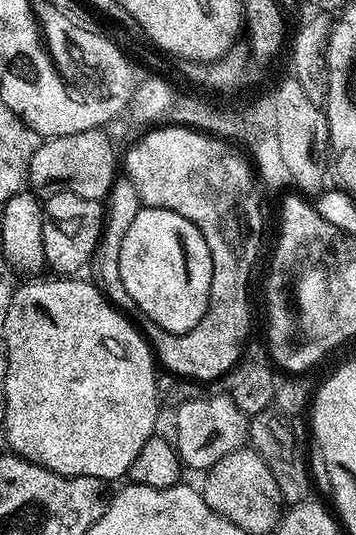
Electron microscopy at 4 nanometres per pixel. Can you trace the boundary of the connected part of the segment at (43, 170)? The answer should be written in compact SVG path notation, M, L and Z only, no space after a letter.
M101 128L43 139L34 156L30 156L28 182L33 187L52 186L48 188L74 192L74 196L86 196L86 200L95 202L107 199L112 191L112 184L118 177L118 150L116 154L111 140L108 139L108 132Z

